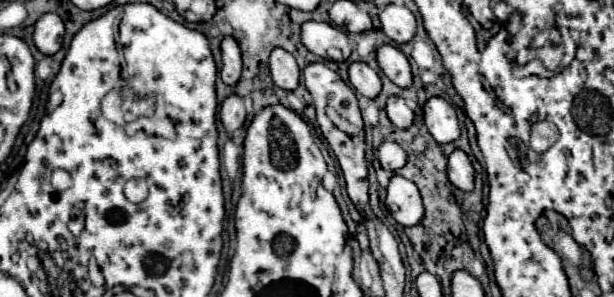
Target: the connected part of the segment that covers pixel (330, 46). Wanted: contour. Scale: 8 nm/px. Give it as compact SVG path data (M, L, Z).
M306 21L302 25L302 43L308 51L322 59L332 61L346 61L352 53L346 33L330 23L320 21Z

